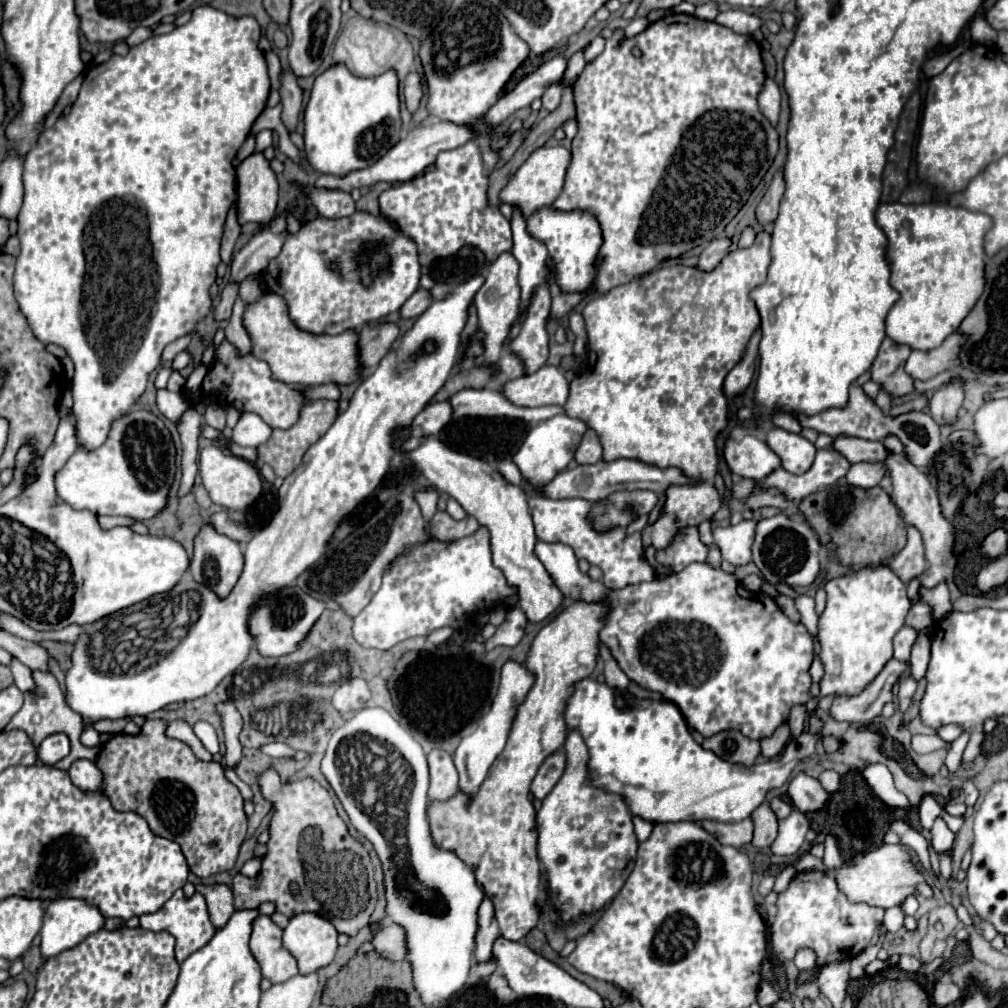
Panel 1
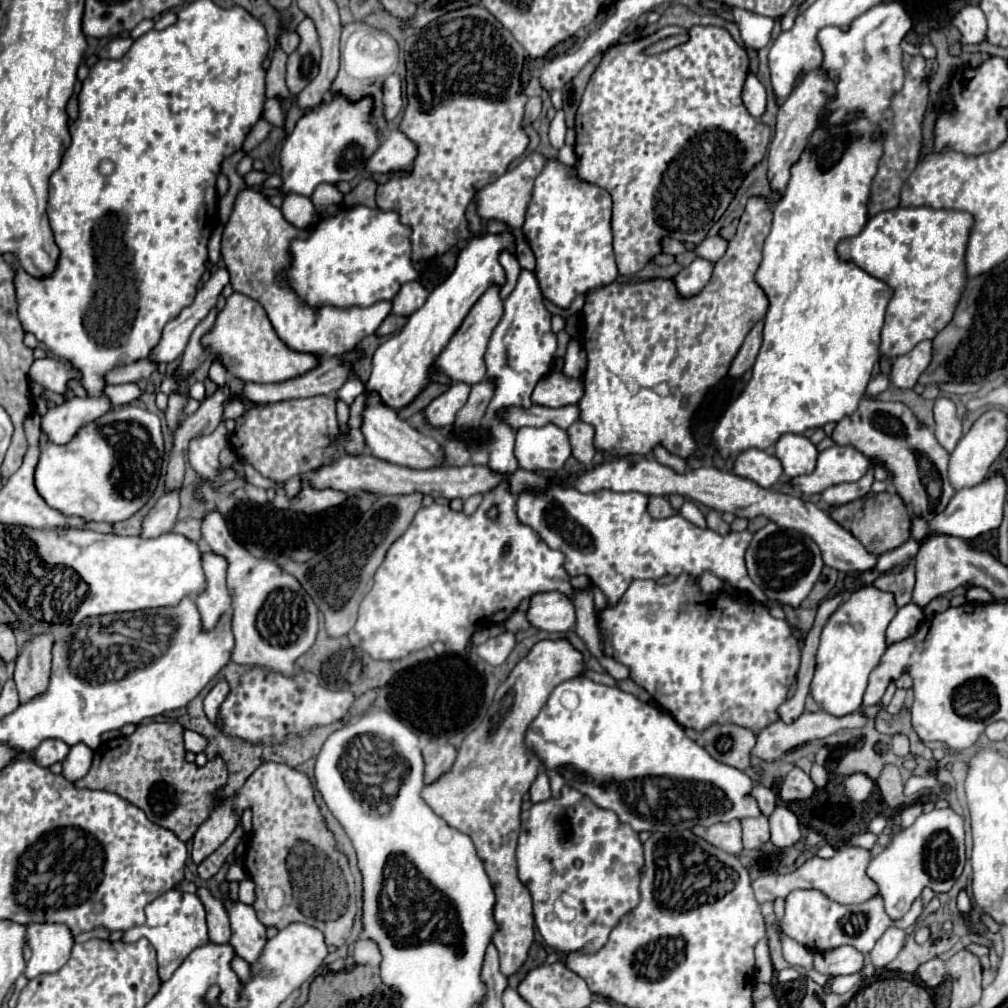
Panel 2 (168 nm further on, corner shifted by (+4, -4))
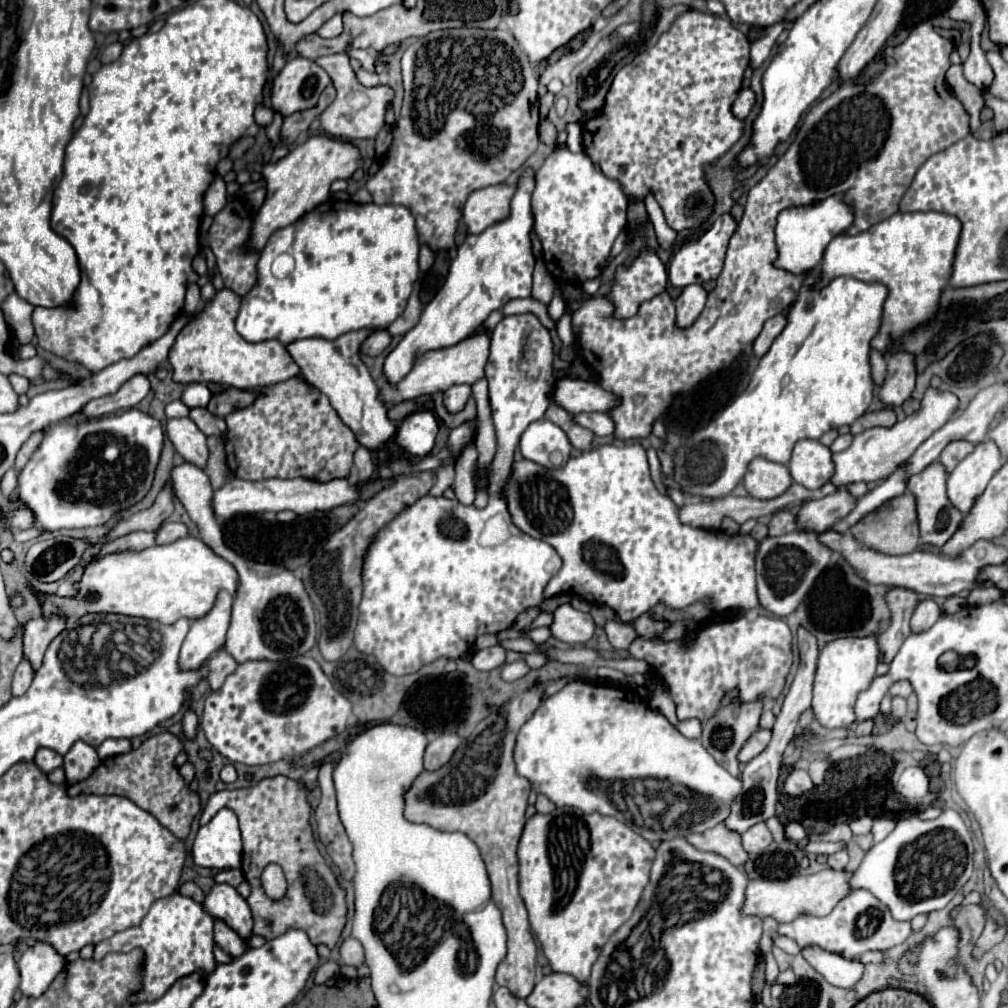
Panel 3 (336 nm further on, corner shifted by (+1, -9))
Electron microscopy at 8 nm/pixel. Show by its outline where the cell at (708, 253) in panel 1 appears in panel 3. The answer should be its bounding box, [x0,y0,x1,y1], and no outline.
[675,284,707,328]

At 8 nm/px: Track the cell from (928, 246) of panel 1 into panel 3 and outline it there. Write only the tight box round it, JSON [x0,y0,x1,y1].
[815,212,961,352]

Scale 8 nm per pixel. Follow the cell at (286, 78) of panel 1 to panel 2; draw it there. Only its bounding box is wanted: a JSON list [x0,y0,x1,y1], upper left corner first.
[266,47,290,99]

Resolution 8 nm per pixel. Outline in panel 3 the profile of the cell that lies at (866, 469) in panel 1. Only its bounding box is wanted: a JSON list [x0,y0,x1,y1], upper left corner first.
[795,490,855,532]

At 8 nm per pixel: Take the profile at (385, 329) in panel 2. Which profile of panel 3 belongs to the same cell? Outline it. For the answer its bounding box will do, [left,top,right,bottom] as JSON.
[361,330,391,356]

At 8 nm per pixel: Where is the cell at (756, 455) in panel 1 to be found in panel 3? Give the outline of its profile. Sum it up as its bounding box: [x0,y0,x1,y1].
[743,458,793,500]

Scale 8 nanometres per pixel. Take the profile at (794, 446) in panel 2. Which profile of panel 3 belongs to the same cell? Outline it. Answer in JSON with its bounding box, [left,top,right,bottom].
[789,440,835,490]

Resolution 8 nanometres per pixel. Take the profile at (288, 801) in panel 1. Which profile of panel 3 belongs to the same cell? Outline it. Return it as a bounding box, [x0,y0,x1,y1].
[200,776,347,948]

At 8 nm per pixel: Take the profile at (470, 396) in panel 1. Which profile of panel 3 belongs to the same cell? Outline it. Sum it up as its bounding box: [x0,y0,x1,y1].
[575,414,615,436]

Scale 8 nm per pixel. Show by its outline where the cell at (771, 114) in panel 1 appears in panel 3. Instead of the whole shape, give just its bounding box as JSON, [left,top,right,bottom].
[731,88,755,120]

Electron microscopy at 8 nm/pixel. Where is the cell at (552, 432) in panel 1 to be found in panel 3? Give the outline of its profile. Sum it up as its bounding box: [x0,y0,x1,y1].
[519,420,571,468]

